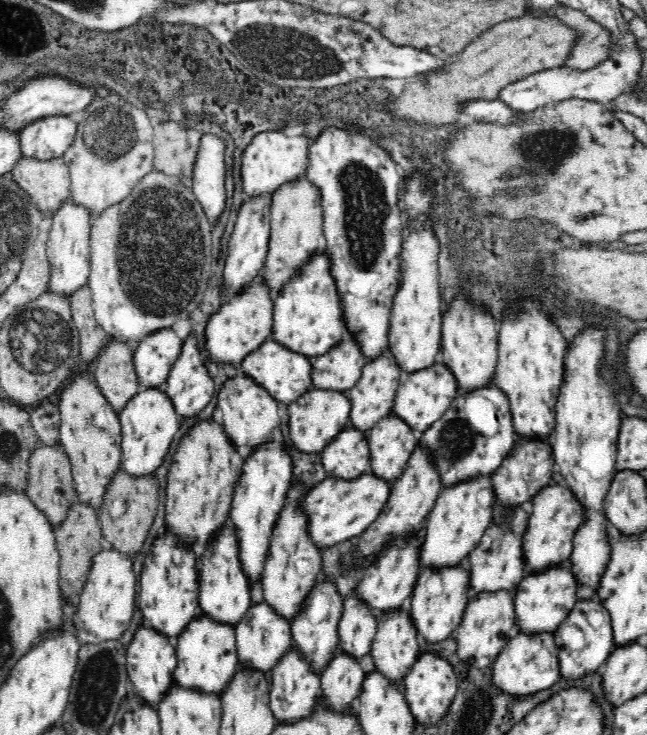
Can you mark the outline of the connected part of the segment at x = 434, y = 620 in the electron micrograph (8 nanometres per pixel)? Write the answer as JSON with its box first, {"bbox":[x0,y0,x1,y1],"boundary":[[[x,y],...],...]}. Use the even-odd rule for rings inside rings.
{"bbox":[406,567,470,645],"boundary":[[[462,567],[444,569],[442,573],[424,572],[415,583],[415,587],[406,609],[408,620],[412,623],[413,632],[420,644],[438,645],[454,634],[462,622],[465,608],[470,599],[468,592],[469,573]]]}

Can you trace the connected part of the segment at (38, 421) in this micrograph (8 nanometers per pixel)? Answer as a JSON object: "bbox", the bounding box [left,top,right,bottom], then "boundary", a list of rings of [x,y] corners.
{"bbox":[29,403,61,447],"boundary":[[[44,403],[29,413],[39,446],[58,447],[61,444],[61,416],[56,405]]]}

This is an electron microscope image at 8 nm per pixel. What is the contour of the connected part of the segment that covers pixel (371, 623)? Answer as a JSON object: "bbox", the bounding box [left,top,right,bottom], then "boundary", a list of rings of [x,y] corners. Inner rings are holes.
{"bbox":[339,596,377,664],"boundary":[[[356,596],[347,598],[339,622],[339,654],[359,664],[372,650],[377,633],[376,617],[361,606]]]}

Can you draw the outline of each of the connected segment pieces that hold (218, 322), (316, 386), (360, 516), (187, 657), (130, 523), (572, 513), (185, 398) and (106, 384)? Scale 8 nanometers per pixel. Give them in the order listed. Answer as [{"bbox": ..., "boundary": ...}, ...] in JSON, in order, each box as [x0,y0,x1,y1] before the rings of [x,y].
[{"bbox":[204,278,272,366],"boundary":[[[260,278],[250,285],[248,294],[232,298],[221,305],[216,314],[208,320],[204,332],[204,352],[216,366],[236,366],[266,342],[272,334],[272,305],[269,295],[262,289]]]},{"bbox":[311,335,365,395],"boundary":[[[347,335],[338,348],[311,362],[311,389],[345,395],[360,380],[365,364]]]},{"bbox":[297,474,390,549],"boundary":[[[363,474],[359,480],[352,482],[326,476],[323,481],[308,488],[298,501],[297,514],[301,514],[305,522],[308,540],[316,548],[323,549],[360,537],[384,508],[390,487],[371,474]]]},{"bbox":[173,616,238,700],"boundary":[[[204,616],[192,621],[174,642],[177,664],[176,670],[173,670],[173,685],[184,689],[184,692],[220,700],[238,671],[234,634],[234,629],[212,624]]]},{"bbox":[98,472,158,561],"boundary":[[[124,472],[116,473],[114,481],[107,490],[107,498],[102,509],[98,510],[98,522],[102,537],[109,548],[131,561],[134,554],[138,554],[145,547],[145,542],[150,536],[150,528],[154,524],[158,508],[158,486],[154,476],[142,480],[133,480]]]},{"bbox":[520,482,581,577],"boundary":[[[562,482],[544,487],[532,499],[533,511],[528,514],[525,530],[520,537],[521,560],[524,561],[524,577],[543,576],[552,569],[567,564],[572,552],[572,540],[576,526],[580,524],[581,510],[572,491]]]},{"bbox":[165,334,217,420],"boundary":[[[190,334],[165,382],[165,397],[172,403],[180,420],[200,416],[200,412],[210,404],[212,396],[217,394],[196,344]]]},{"bbox":[93,340,142,416],"boundary":[[[109,340],[93,373],[98,394],[108,402],[116,416],[120,416],[132,398],[142,392],[133,374],[132,356],[133,349],[128,348],[128,345]]]}]

